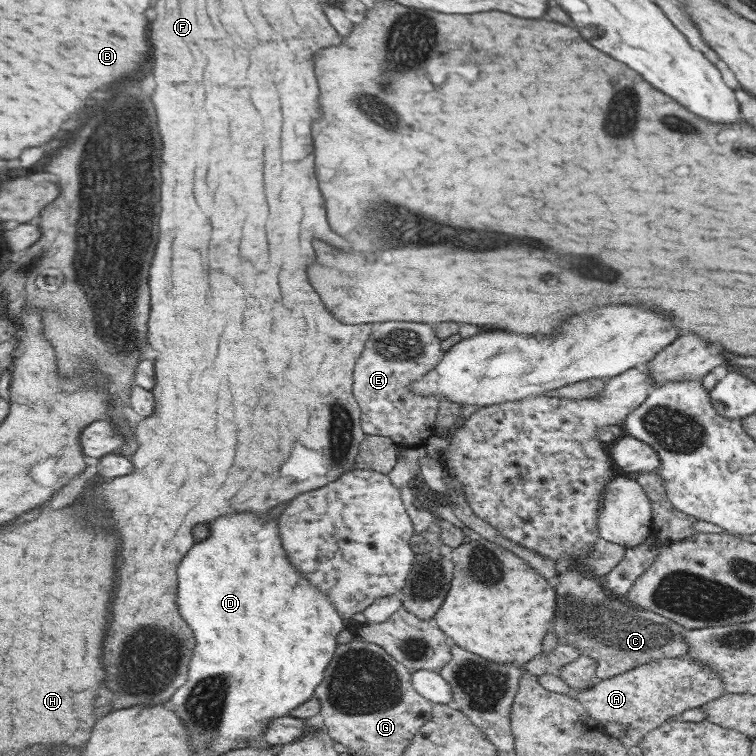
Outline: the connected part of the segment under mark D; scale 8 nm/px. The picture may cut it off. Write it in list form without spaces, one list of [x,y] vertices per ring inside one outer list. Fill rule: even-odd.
[[[227,514],[227,518],[219,518],[219,522],[211,524],[211,536],[207,540],[202,540],[191,549],[191,554],[187,554],[187,558],[183,560],[181,568],[179,568],[179,610],[185,616],[185,620],[191,624],[196,640],[199,642],[191,660],[191,674],[189,674],[189,682],[177,690],[175,698],[171,698],[171,702],[175,704],[177,714],[185,720],[187,728],[189,728],[192,736],[192,747],[195,752],[202,746],[209,746],[212,754],[222,755],[227,751],[232,751],[237,745],[246,744],[247,741],[260,739],[261,734],[267,730],[267,725],[274,721],[277,717],[282,717],[291,710],[297,709],[299,705],[309,701],[314,691],[321,684],[322,678],[325,676],[326,667],[330,664],[330,659],[334,657],[335,636],[345,627],[343,620],[339,618],[339,614],[335,612],[333,604],[329,602],[329,598],[325,594],[321,594],[315,586],[311,586],[287,560],[285,550],[281,548],[279,542],[279,530],[277,530],[277,518],[267,516],[267,514]]]

